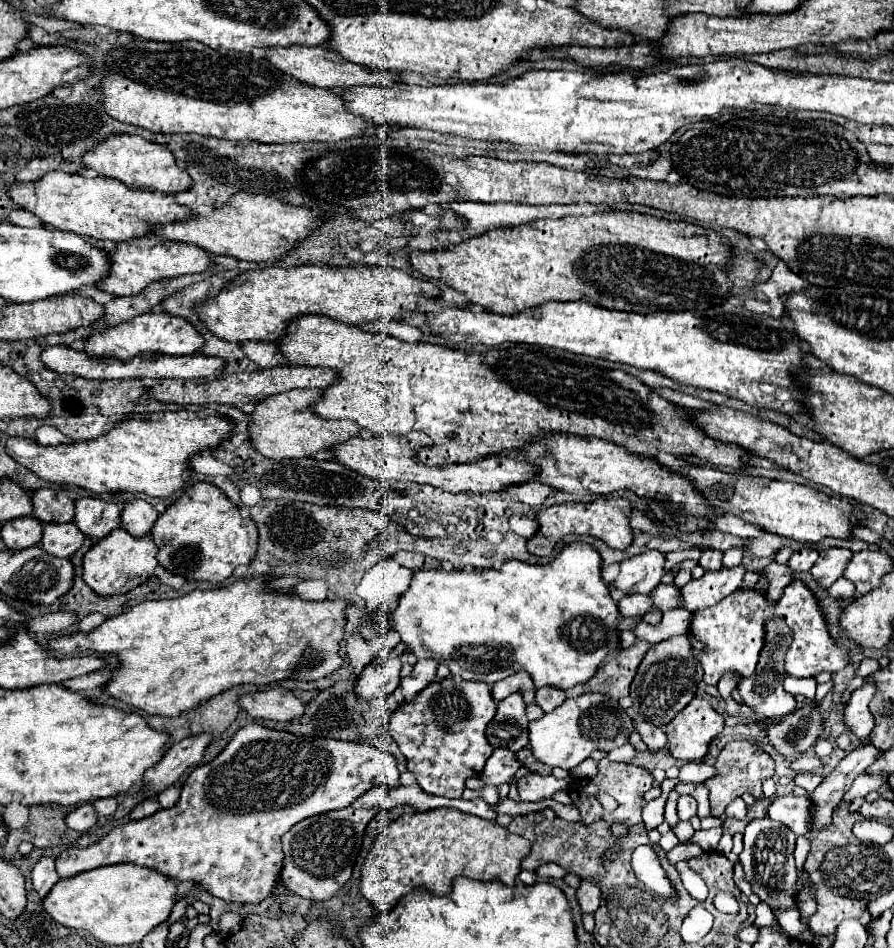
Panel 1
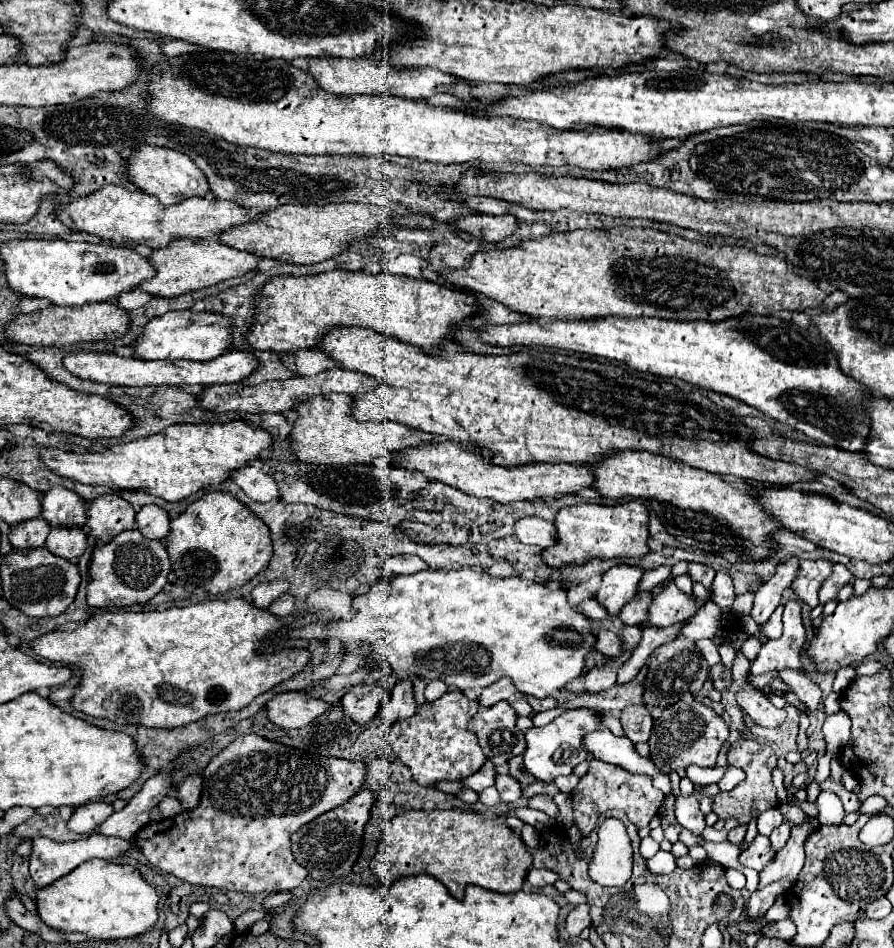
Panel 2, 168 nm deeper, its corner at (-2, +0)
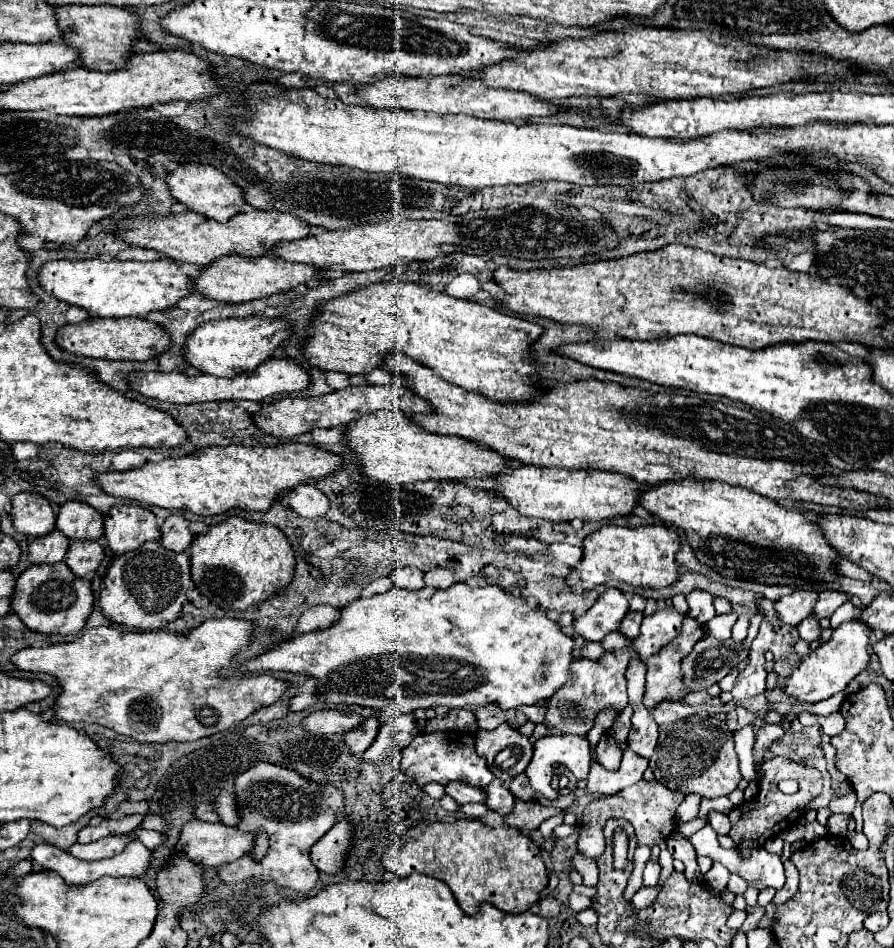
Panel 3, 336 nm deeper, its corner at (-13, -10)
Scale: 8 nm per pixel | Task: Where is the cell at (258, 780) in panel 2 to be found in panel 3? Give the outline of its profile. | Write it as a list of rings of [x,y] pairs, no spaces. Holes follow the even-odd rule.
[[[260,761],[260,763],[246,769],[244,773],[240,773],[234,779],[234,799],[236,799],[236,807],[238,807],[238,815],[240,815],[240,823],[236,825],[236,829],[244,831],[244,833],[250,833],[254,839],[260,833],[266,833],[268,841],[270,841],[270,847],[268,847],[268,853],[262,859],[256,859],[254,853],[250,851],[250,853],[242,855],[238,861],[218,865],[214,879],[218,879],[224,885],[260,883],[260,881],[262,883],[272,883],[274,881],[282,889],[292,889],[292,891],[308,895],[318,883],[318,871],[310,863],[310,857],[308,857],[310,847],[320,837],[324,837],[332,829],[332,825],[336,821],[342,819],[342,815],[344,815],[344,793],[336,785],[316,783],[316,781],[310,781],[308,777],[300,775],[298,771],[292,771],[292,769],[274,765],[274,763]]]

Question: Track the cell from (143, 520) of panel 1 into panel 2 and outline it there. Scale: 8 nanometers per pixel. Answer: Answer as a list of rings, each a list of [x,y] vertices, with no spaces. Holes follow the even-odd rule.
[[[143,505],[141,511],[135,517],[137,529],[147,537],[147,539],[165,539],[169,535],[169,523],[171,517],[165,509],[157,505]]]

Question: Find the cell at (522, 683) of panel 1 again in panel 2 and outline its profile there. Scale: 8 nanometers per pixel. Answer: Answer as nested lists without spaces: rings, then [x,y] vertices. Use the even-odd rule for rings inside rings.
[[[499,679],[497,683],[485,687],[477,699],[481,707],[491,707],[499,701],[507,701],[517,715],[531,715],[531,705],[527,703],[527,697],[519,693],[509,679]]]

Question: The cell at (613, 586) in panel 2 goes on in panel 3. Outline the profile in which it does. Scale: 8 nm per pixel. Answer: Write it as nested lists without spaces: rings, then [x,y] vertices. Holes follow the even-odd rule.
[[[610,587],[598,597],[598,601],[586,611],[586,615],[576,619],[574,629],[578,635],[590,641],[602,641],[608,633],[620,627],[626,613],[628,613],[628,597],[620,589]]]

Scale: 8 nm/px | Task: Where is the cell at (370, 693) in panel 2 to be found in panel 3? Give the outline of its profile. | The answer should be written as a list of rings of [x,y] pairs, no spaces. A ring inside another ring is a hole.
[[[376,717],[364,719],[364,721],[360,723],[360,727],[352,729],[352,731],[348,731],[348,733],[344,735],[346,745],[350,747],[352,753],[360,755],[360,753],[364,753],[364,751],[372,745],[372,741],[376,739],[378,729],[380,729],[380,721],[378,721]]]

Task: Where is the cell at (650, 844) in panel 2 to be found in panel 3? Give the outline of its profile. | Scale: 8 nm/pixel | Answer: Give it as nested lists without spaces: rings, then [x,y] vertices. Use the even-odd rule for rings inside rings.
[[[650,859],[650,861],[646,863],[646,869],[644,869],[644,885],[654,885],[654,883],[658,883],[660,871],[662,871],[660,861],[658,861],[658,859]]]

